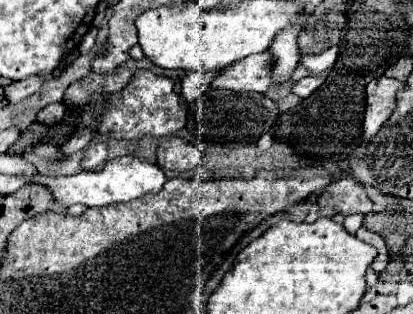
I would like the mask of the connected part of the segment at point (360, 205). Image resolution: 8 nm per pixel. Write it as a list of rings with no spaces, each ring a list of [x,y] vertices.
[[[342,176],[342,180],[332,182],[326,188],[326,192],[328,192],[326,206],[340,208],[344,216],[372,212],[372,200],[364,194],[364,190],[350,176]]]

